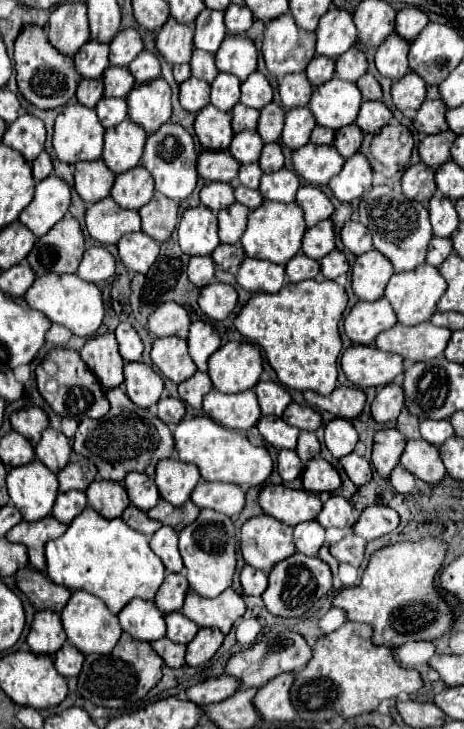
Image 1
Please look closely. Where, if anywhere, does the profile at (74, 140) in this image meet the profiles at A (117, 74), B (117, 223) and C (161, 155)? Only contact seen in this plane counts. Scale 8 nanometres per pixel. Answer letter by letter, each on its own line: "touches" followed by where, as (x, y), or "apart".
A: apart
B: apart
C: apart

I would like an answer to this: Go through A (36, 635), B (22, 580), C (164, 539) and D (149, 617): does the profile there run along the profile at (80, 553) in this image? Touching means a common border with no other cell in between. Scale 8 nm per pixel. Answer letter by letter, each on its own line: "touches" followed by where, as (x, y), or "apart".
A: apart
B: touches (49, 576)
C: touches (157, 556)
D: touches (134, 599)

